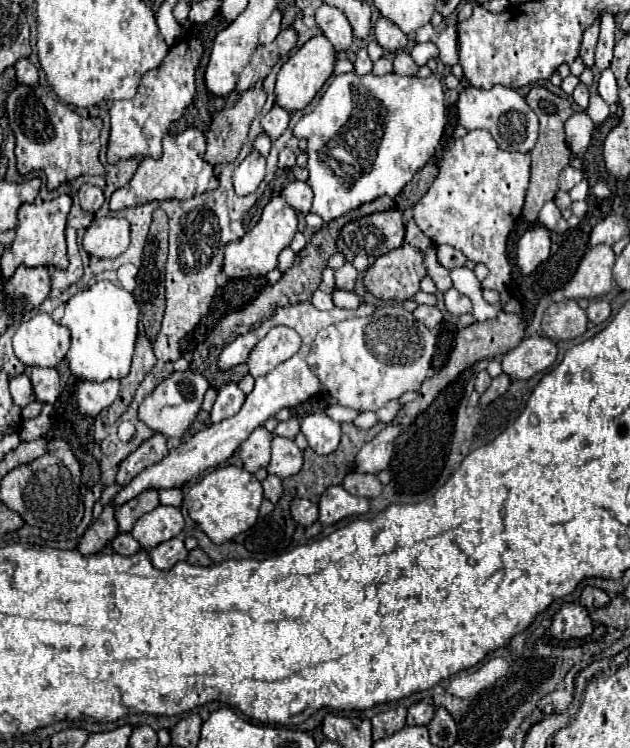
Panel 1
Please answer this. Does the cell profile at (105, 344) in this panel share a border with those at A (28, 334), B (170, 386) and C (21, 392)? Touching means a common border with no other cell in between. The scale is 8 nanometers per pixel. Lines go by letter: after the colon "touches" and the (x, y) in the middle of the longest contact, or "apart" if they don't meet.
A: touches (70, 336)
B: apart
C: apart

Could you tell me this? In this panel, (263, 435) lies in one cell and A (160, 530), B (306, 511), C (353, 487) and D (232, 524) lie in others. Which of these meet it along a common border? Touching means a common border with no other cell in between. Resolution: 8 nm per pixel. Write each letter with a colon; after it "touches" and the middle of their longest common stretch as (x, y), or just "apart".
A: apart
B: apart
C: apart
D: touches (247, 470)

